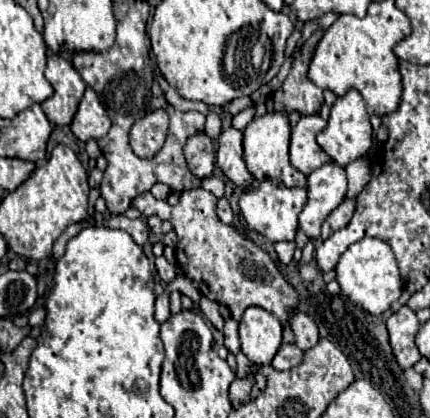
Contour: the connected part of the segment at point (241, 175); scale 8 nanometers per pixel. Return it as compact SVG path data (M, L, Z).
M222 132L218 138L218 152L216 152L216 162L222 168L222 172L242 188L242 192L248 192L254 188L254 182L250 180L250 172L244 166L242 158L242 132Z

